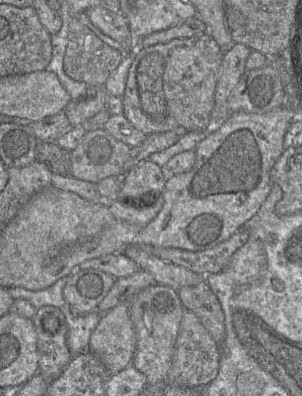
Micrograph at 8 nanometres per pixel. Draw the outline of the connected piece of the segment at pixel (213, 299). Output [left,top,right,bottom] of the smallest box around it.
[177,280,225,347]

